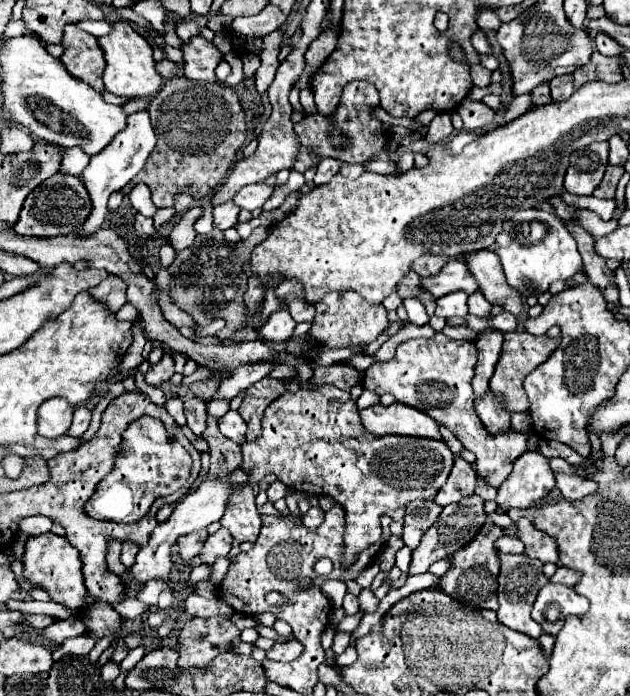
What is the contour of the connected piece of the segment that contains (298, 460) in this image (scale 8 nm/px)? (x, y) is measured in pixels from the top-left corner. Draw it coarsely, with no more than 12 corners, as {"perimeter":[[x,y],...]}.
{"perimeter":[[348,391],[272,401],[242,445],[252,485],[332,497],[350,565],[434,499],[446,443],[364,431]]}

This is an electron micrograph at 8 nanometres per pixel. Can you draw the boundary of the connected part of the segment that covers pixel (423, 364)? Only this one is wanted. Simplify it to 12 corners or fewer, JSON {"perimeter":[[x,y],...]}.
{"perimeter":[[442,333],[398,345],[364,387],[426,411],[496,487],[528,433],[488,433],[476,347]]}

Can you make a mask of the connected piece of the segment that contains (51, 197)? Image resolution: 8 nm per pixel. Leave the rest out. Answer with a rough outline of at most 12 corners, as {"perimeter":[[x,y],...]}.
{"perimeter":[[56,173],[26,197],[18,235],[68,235],[92,203],[80,177]]}

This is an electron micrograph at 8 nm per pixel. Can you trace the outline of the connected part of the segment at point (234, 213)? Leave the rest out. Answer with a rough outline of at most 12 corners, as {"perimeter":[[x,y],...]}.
{"perimeter":[[234,203],[214,207],[214,227],[226,231],[236,225],[238,207]]}

